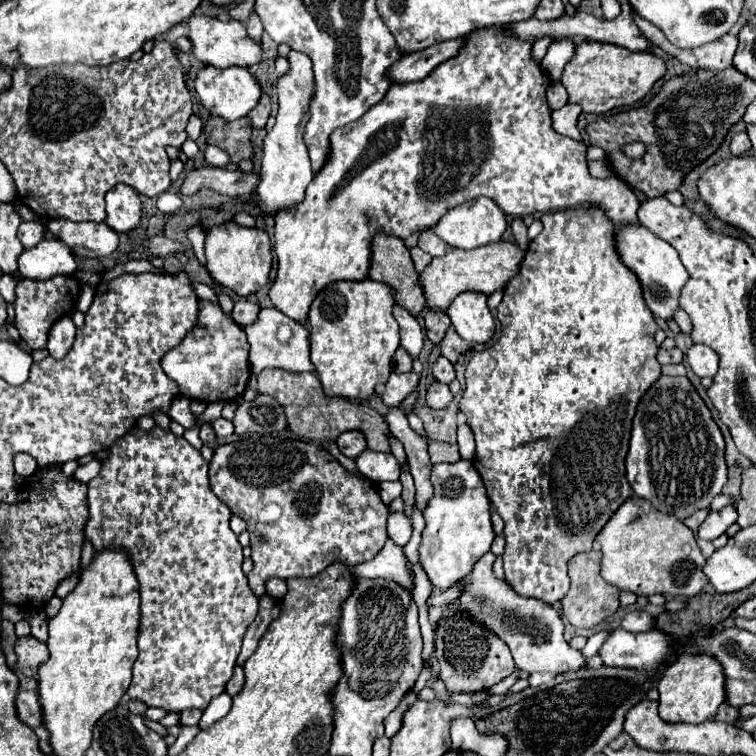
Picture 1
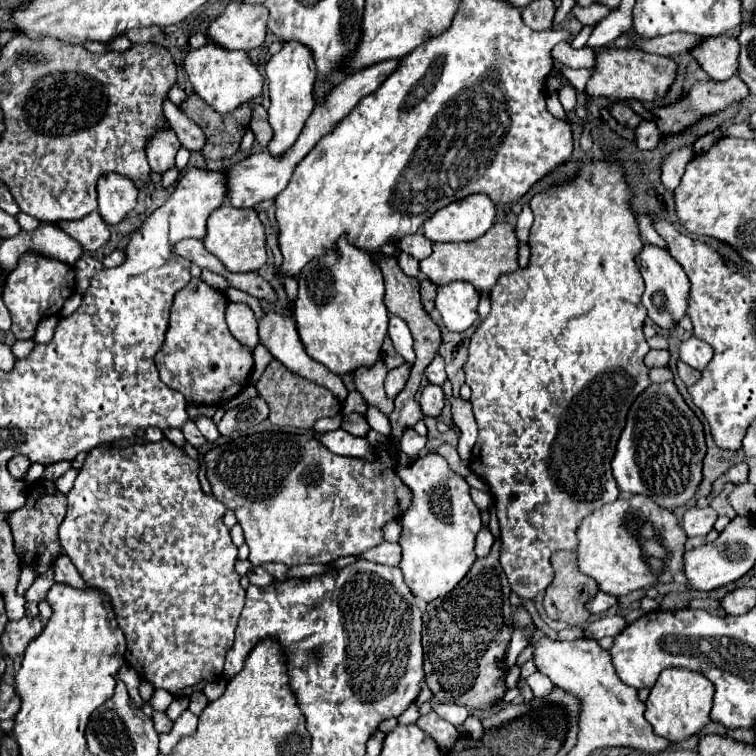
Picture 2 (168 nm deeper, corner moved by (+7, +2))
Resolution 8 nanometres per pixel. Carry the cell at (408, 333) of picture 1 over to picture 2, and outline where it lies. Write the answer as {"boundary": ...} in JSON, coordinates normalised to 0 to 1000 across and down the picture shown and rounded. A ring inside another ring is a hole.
{"boundary":[[[519,417],[519,419],[516,419],[513,440],[516,440],[516,448],[519,448],[524,464],[526,464],[540,480],[545,480],[545,478],[548,478],[548,462],[545,462],[548,448],[545,448],[545,440],[542,440],[537,425],[532,425],[529,419]]]}

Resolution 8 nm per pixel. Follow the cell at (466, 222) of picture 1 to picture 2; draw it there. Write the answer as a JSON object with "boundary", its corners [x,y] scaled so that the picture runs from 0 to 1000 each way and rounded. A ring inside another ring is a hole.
{"boundary":[[[630,255],[579,276],[558,298],[558,306],[569,319],[624,319],[653,298],[653,284],[651,263],[640,255]]]}

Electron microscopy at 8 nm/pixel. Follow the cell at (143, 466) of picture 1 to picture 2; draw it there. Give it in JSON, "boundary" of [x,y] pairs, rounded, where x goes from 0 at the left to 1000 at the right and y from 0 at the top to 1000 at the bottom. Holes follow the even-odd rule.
{"boundary":[[[214,581],[209,586],[180,583],[161,594],[127,591],[114,602],[114,610],[98,636],[98,644],[87,655],[90,657],[90,679],[77,700],[79,721],[82,721],[85,731],[93,737],[93,742],[98,745],[98,750],[103,753],[106,763],[114,769],[114,774],[122,779],[130,779],[146,790],[153,821],[167,840],[167,853],[169,853],[167,877],[172,882],[177,882],[185,890],[185,896],[196,898],[206,911],[220,911],[228,919],[235,917],[235,922],[249,922],[257,914],[267,914],[272,903],[280,903],[280,901],[286,901],[286,896],[294,893],[296,869],[299,869],[299,861],[310,851],[310,832],[312,832],[315,816],[323,803],[323,779],[317,776],[317,763],[310,755],[315,724],[307,718],[302,697],[294,689],[299,671],[288,660],[270,655],[265,636],[262,636],[262,623],[265,623],[265,615],[257,607],[251,607],[241,591],[228,589],[222,581]]]}

